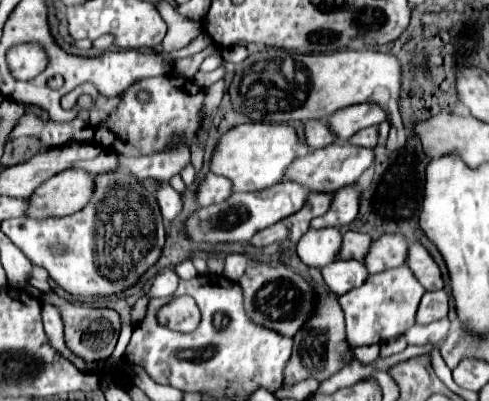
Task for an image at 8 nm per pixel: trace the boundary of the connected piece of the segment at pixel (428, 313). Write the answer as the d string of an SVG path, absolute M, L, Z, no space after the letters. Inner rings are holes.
M427 291L421 299L419 311L417 311L417 323L427 325L431 321L443 319L449 313L449 293L447 291Z

